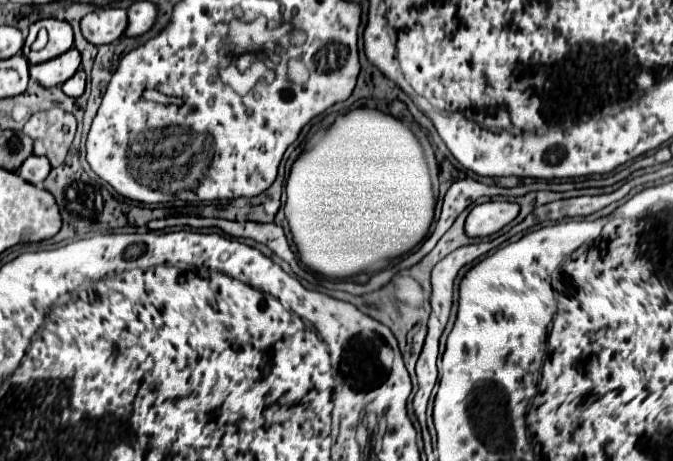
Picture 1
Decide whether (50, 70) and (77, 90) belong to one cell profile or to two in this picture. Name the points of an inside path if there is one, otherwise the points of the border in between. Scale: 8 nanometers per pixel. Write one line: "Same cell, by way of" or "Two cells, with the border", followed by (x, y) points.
Two cells, with the border (62, 86), (67, 82), (67, 79), (70, 79), (80, 69)

